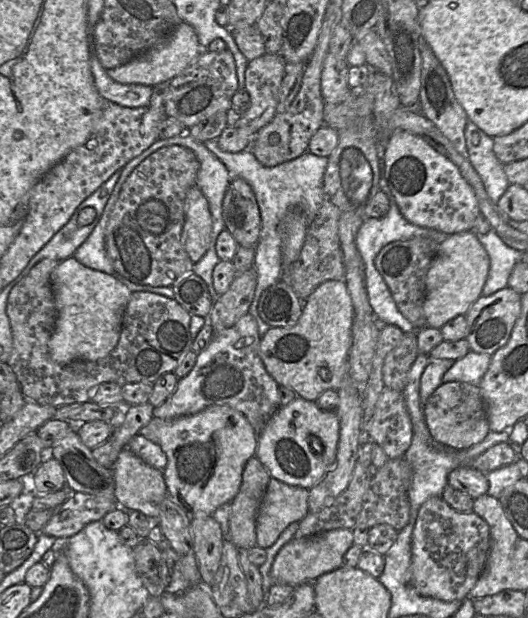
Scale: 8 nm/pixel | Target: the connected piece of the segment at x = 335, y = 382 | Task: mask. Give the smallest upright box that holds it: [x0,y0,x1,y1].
[260,280,355,401]

